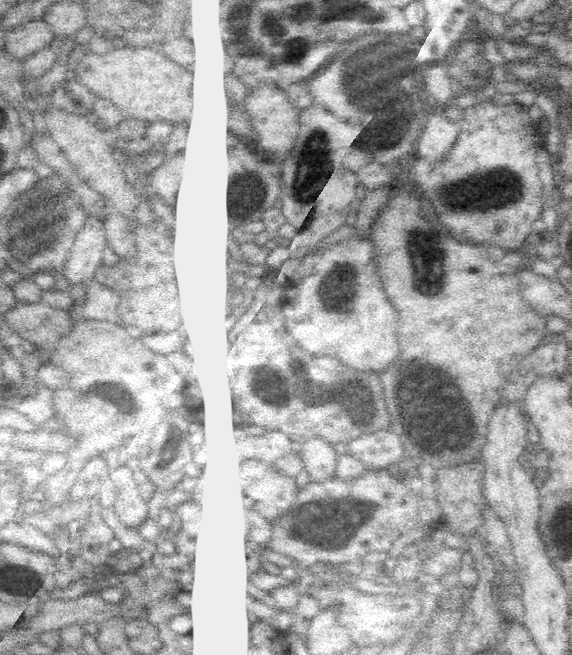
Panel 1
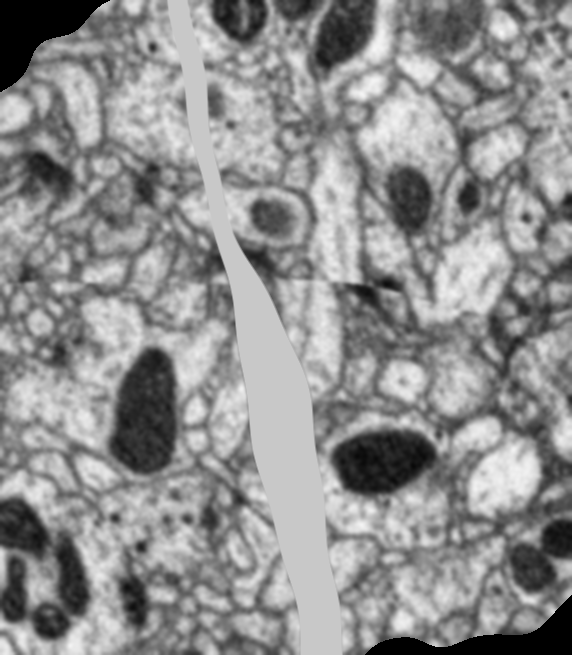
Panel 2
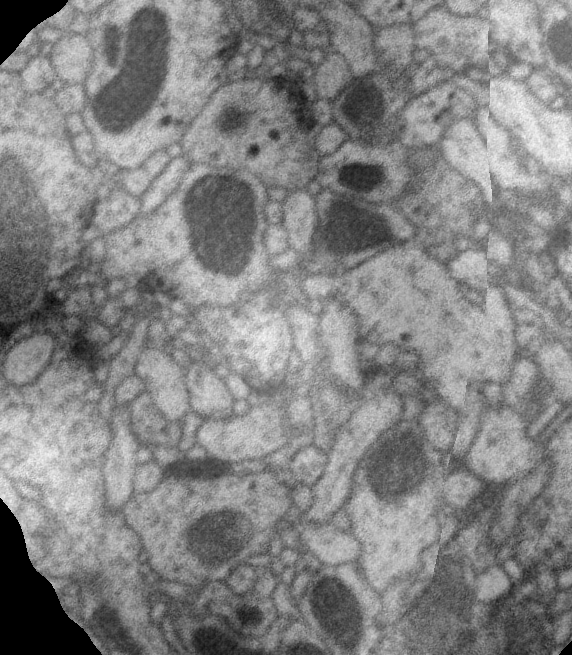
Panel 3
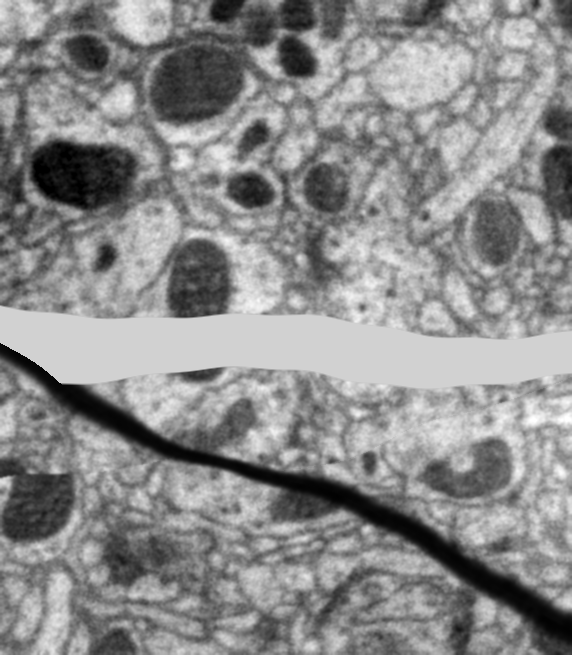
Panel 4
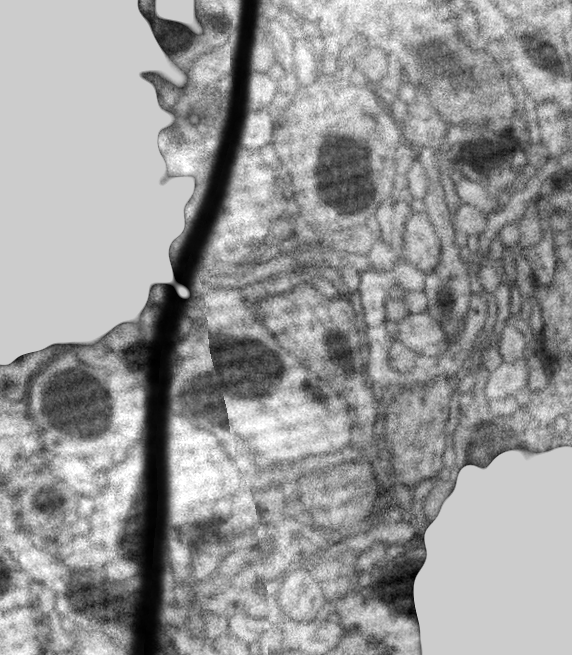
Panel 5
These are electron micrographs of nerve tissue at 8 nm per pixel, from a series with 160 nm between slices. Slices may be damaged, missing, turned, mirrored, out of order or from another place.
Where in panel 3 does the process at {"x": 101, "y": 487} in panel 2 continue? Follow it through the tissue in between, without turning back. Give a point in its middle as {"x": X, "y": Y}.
{"x": 152, "y": 199}

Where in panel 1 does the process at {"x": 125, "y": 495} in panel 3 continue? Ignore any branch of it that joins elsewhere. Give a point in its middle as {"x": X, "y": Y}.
{"x": 131, "y": 510}

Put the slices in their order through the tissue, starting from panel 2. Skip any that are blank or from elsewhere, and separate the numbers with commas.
2, 3, 1, 4, 5

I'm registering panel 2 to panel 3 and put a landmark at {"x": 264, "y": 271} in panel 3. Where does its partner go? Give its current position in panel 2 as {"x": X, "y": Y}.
{"x": 186, "y": 371}

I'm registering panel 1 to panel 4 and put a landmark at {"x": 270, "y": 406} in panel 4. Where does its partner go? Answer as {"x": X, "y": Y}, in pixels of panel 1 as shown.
{"x": 273, "y": 377}

